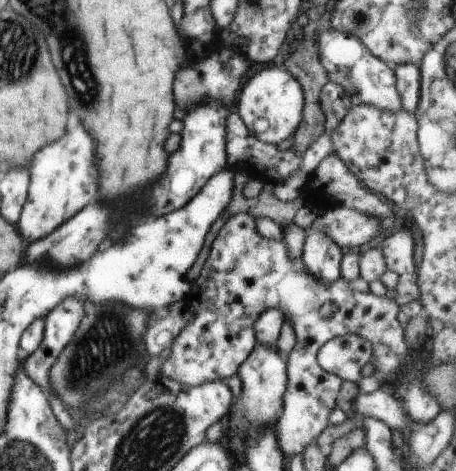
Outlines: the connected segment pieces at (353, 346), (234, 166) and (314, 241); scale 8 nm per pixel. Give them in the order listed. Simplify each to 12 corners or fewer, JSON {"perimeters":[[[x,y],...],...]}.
{"perimeters":[[[345,334],[323,344],[317,361],[357,383],[372,345]],[[240,115],[226,118],[227,168],[277,184],[302,158],[250,134]],[[308,228],[306,270],[328,284],[341,276],[342,248]]]}

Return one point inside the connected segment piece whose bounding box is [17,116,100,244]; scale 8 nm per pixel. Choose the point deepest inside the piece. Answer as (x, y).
(63, 177)

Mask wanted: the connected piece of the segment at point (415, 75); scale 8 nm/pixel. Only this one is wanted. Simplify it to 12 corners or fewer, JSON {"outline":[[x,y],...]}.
{"outline":[[414,64],[394,67],[403,109],[416,114],[421,72]]}

